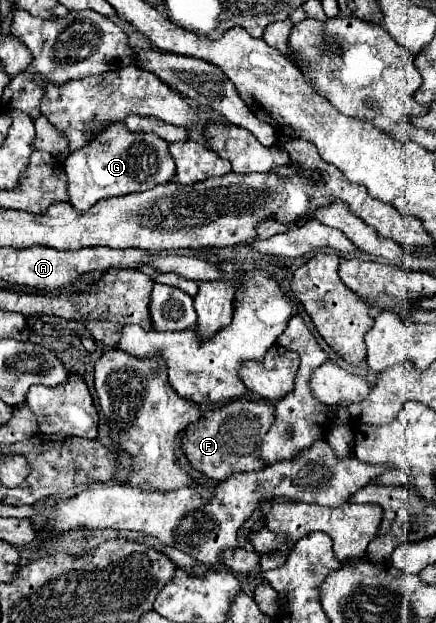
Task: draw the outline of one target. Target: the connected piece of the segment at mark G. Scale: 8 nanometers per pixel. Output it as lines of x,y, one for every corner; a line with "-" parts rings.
113,122
111,126
107,126
99,136
95,136
89,144
85,144
83,148
71,152
65,162
63,168
67,172
69,178
69,202
73,204
73,208
77,212
87,212
95,202
103,200
103,198
113,198
113,196
125,196
125,194
133,194
133,192
145,192
149,188
155,188
159,184
169,184
173,182
175,176
175,162
167,150
167,142
161,140
155,134
131,134
127,130
123,130
121,122

